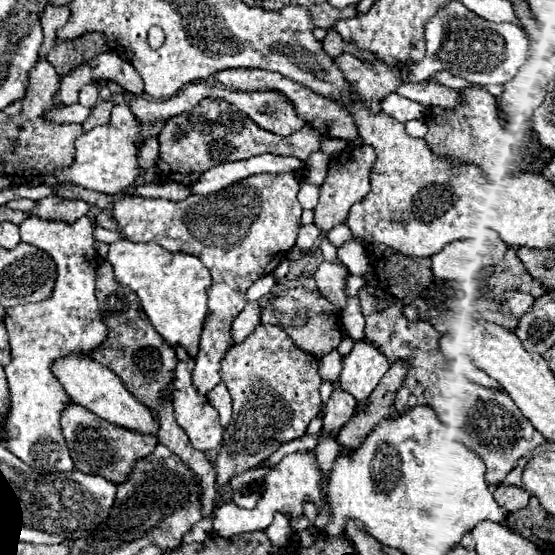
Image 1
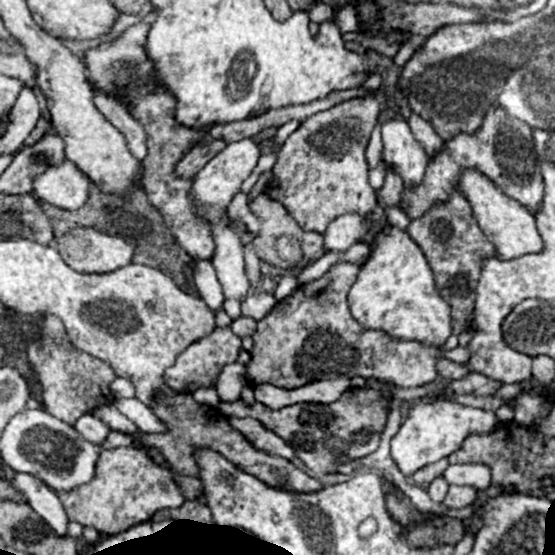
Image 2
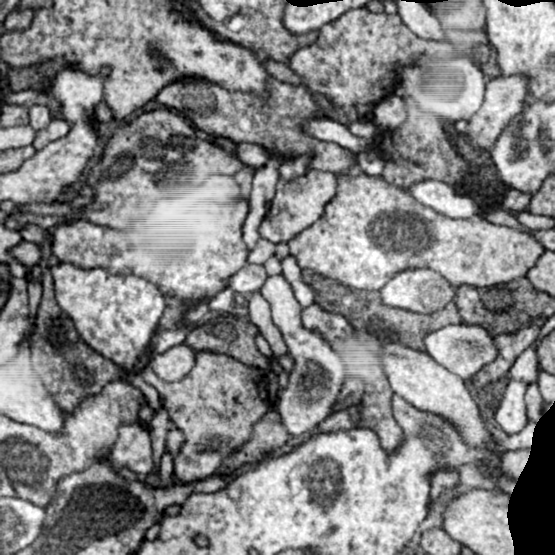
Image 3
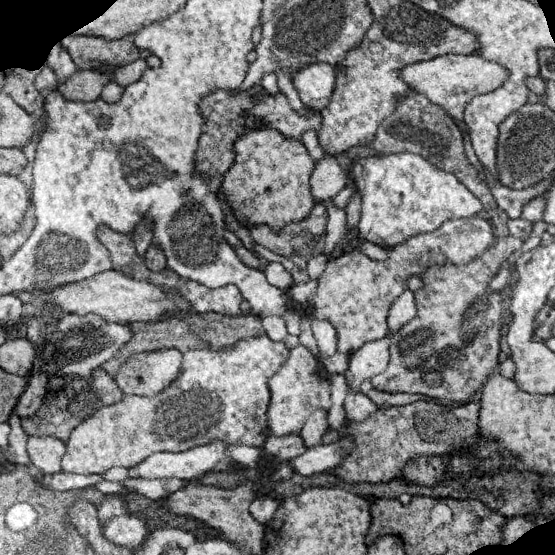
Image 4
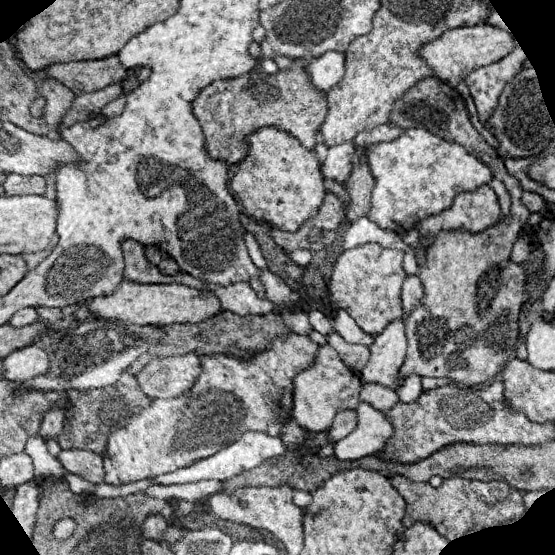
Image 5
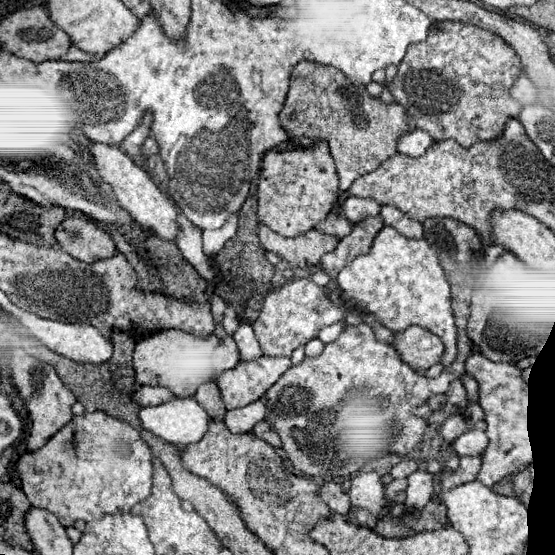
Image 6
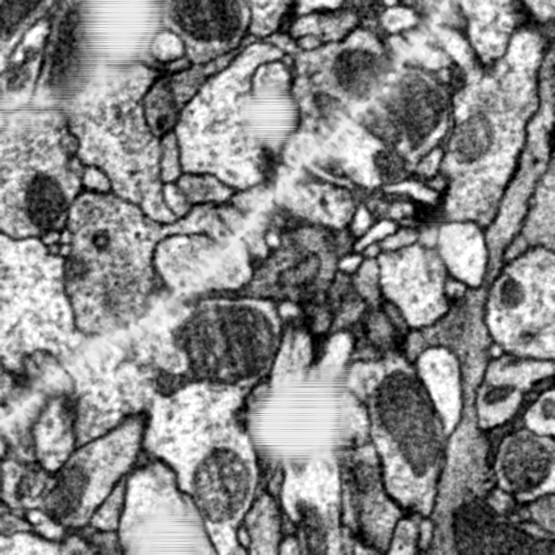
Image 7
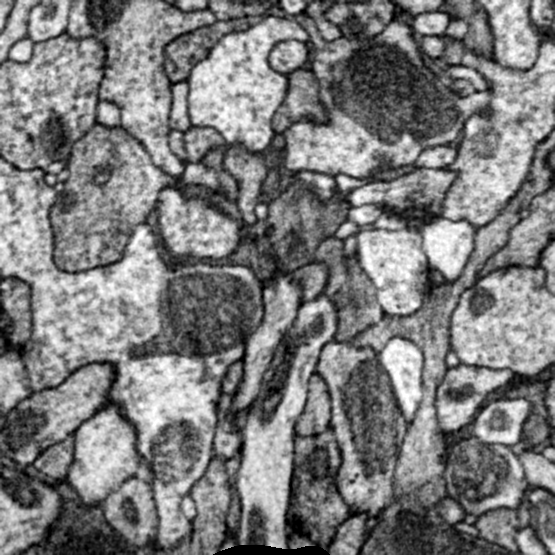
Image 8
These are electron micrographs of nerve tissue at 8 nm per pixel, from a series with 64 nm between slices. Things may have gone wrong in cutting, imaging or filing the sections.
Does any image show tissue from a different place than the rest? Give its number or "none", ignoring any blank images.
none

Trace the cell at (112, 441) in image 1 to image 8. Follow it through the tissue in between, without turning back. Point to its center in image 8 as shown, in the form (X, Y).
(111, 3)

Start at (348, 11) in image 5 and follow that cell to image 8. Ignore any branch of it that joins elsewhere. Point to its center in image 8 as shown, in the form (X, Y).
(32, 112)

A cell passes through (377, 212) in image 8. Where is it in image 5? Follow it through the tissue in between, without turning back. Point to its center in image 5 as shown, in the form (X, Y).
(320, 323)

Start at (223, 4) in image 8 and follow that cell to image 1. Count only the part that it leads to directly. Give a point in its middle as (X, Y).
(25, 276)

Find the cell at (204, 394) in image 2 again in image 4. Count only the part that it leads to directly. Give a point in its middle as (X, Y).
(311, 434)

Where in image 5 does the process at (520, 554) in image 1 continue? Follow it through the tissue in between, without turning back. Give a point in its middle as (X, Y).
(8, 147)

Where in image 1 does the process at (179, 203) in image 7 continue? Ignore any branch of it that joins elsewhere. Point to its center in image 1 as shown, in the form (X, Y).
(244, 325)

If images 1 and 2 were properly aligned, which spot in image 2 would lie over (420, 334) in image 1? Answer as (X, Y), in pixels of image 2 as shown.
(162, 189)

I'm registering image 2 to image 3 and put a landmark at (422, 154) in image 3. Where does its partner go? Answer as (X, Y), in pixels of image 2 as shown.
(67, 383)

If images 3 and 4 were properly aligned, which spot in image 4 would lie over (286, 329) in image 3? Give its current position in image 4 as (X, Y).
(244, 270)

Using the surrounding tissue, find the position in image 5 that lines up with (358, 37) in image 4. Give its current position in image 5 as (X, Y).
(362, 21)

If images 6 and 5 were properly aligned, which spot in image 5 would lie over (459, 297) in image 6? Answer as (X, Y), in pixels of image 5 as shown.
(470, 138)

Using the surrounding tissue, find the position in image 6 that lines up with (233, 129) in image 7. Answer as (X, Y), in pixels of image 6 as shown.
(399, 291)

